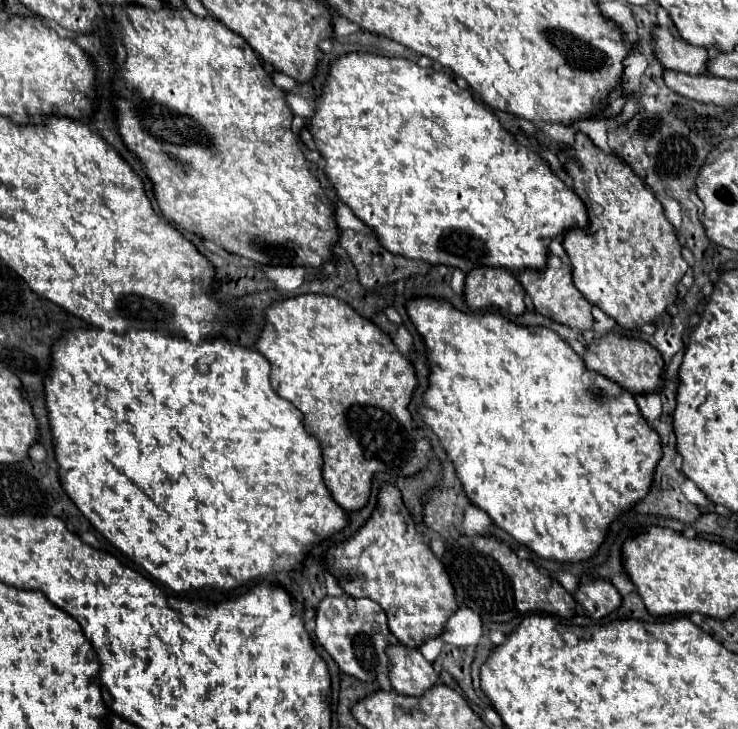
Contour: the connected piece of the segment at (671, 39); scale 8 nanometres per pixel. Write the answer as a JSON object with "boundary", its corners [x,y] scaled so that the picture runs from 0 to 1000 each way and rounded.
{"boundary":[[[893,33],[885,38],[882,52],[885,52],[885,74],[901,93],[928,102],[958,99],[955,91],[961,82],[961,71],[955,66],[928,58],[915,41]]]}

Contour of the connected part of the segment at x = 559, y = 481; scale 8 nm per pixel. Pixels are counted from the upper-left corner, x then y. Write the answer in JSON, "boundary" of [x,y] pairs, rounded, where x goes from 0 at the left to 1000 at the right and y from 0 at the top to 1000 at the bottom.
{"boundary":[[[568,406],[549,417],[562,453],[573,461],[579,477],[579,499],[581,499],[581,532],[573,540],[573,554],[565,554],[565,565],[579,587],[592,598],[595,609],[603,615],[608,631],[617,639],[619,656],[627,664],[627,672],[638,691],[649,694],[663,711],[687,733],[692,733],[701,743],[717,749],[725,760],[755,768],[755,771],[785,771],[795,768],[806,760],[812,746],[822,733],[825,716],[836,711],[844,700],[852,700],[860,689],[866,689],[885,661],[885,647],[890,634],[896,631],[896,601],[869,571],[860,546],[855,538],[841,532],[836,524],[798,508],[785,486],[749,453],[736,447],[706,447],[676,428],[652,428],[652,431],[630,431],[619,425],[611,414]]]}

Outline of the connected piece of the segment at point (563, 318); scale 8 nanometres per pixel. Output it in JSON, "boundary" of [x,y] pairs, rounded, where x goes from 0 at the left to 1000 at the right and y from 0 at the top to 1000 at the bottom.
{"boundary":[[[744,348],[741,351],[741,362],[736,370],[709,370],[703,376],[703,387],[711,395],[711,401],[720,406],[722,420],[728,428],[733,428],[736,433],[766,444],[771,450],[785,450],[787,455],[795,455],[804,450],[804,433],[801,433],[801,417],[787,406],[787,401],[779,395],[776,381],[774,381],[774,365],[771,359],[766,359],[763,354]]]}

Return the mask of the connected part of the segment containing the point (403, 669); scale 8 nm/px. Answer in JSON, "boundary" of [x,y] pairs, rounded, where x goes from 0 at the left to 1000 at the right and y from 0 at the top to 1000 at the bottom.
{"boundary":[[[527,883],[522,897],[527,900],[530,941],[549,955],[570,955],[576,947],[592,938],[595,925],[587,911],[573,903],[565,889],[543,883]]]}

